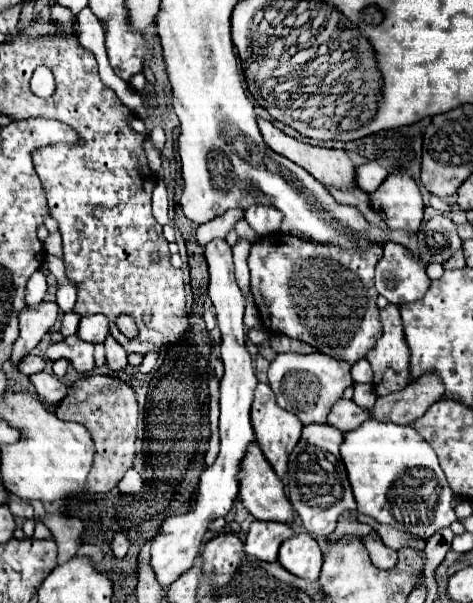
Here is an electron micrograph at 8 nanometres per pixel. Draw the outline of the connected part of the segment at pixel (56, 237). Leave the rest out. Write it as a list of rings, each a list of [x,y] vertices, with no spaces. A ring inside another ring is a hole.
[[[58,231],[56,233],[50,233],[46,237],[46,241],[44,241],[44,247],[46,247],[46,253],[62,257],[62,237],[60,237],[60,233]]]

